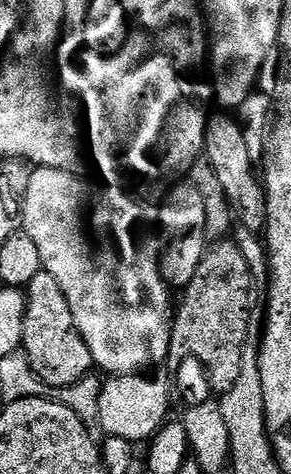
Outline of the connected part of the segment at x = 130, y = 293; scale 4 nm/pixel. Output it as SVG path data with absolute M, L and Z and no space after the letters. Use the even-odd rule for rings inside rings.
M37 167L32 172L30 186L26 186L22 231L30 234L30 239L38 245L38 254L42 254L42 262L44 263L43 271L54 274L54 279L58 281L58 286L62 286L62 294L66 294L66 298L70 302L70 314L74 314L74 326L78 330L78 334L82 334L86 346L90 346L93 365L101 373L108 372L104 374L111 374L112 376L131 376L143 373L145 370L155 369L152 368L155 364L163 365L168 358L174 319L174 300L172 304L173 293L164 280L164 276L160 273L162 244L158 239L158 224L154 219L153 209L151 212L146 205L139 204L132 196L127 196L123 192L125 190L123 187L108 186L105 187L105 192L92 193L90 189L84 188L83 182L80 180L83 179L79 175L70 172Z

